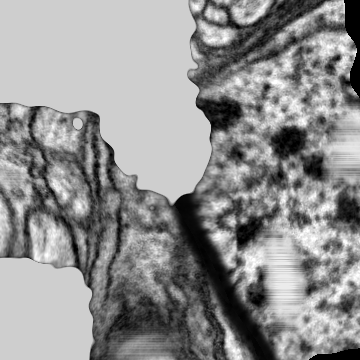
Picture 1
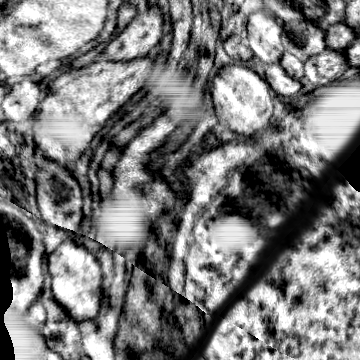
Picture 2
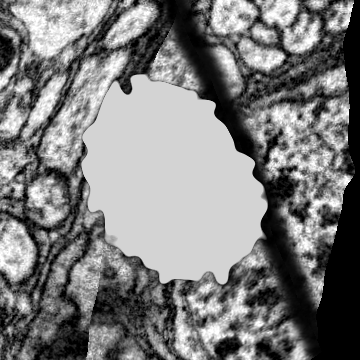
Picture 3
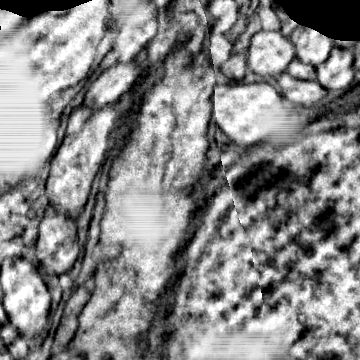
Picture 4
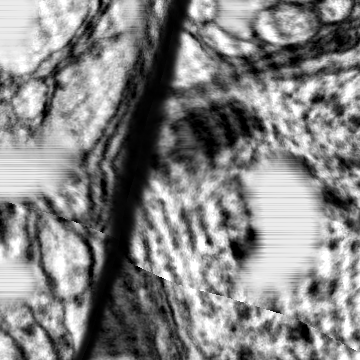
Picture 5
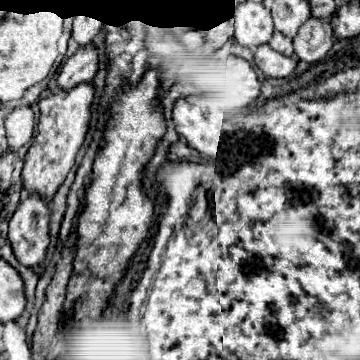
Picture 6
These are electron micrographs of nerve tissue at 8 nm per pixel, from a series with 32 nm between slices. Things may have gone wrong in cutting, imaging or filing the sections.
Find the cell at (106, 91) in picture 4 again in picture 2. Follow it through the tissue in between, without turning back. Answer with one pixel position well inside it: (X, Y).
(144, 36)

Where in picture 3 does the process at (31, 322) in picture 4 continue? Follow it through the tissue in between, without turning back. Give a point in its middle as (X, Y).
(14, 252)

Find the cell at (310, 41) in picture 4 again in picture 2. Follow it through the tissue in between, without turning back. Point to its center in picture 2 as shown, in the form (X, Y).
(301, 40)

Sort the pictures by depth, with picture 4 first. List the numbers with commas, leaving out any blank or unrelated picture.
4, 3, 1, 6, 5, 2

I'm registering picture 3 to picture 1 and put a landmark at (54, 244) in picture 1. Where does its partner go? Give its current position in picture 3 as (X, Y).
(13, 233)

